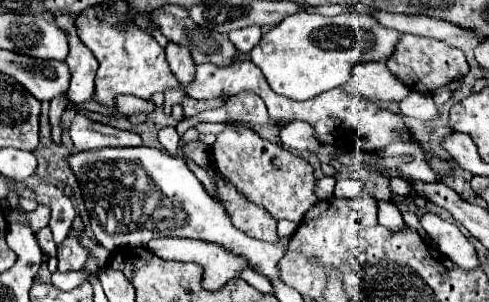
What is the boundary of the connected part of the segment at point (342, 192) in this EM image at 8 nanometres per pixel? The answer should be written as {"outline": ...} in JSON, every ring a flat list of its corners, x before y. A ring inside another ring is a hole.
{"outline":[[339,179,334,189,334,197,339,199,353,199,365,189,365,181,361,179]]}

